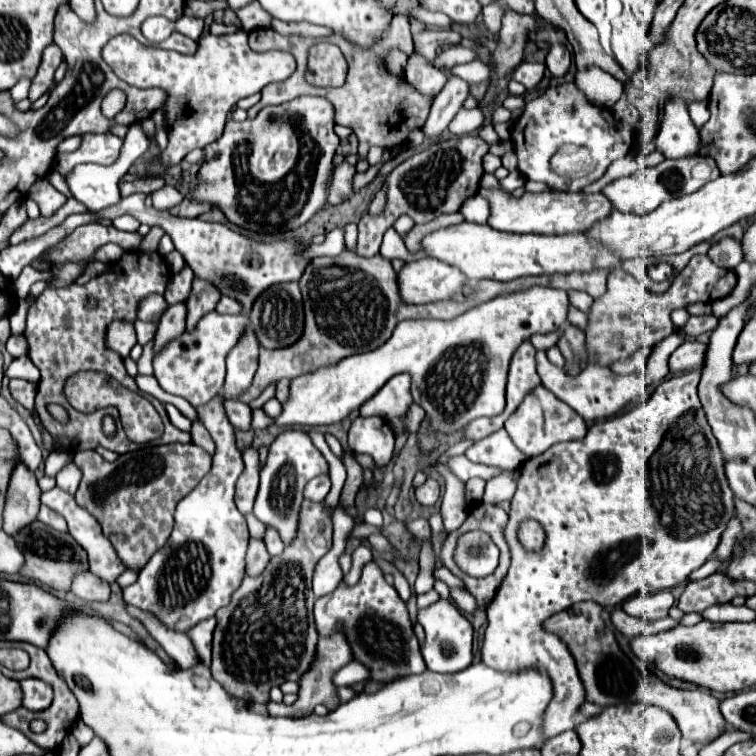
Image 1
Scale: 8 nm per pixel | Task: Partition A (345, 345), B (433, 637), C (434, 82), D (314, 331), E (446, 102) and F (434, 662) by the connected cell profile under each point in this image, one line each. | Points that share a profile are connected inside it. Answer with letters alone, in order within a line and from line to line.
A D
B F
C
E

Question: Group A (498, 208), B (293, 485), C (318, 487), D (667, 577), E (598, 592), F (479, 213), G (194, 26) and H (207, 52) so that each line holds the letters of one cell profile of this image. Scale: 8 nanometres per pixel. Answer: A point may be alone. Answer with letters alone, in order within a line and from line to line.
A
B
C
D E
F
G
H

